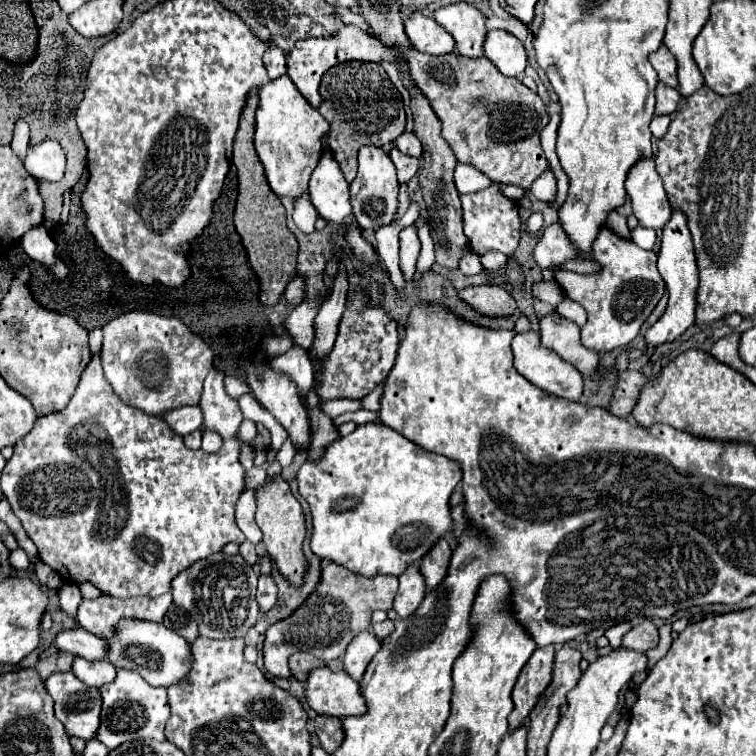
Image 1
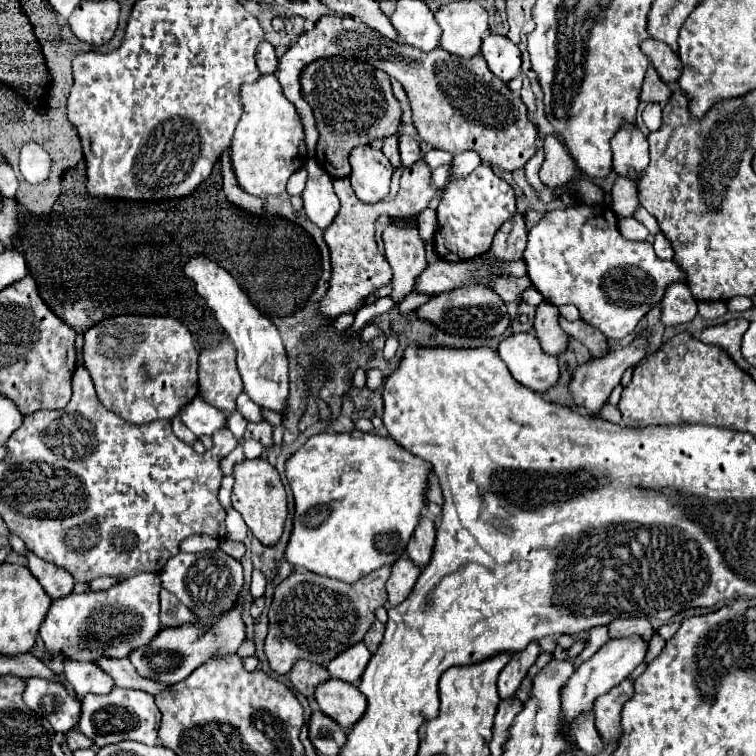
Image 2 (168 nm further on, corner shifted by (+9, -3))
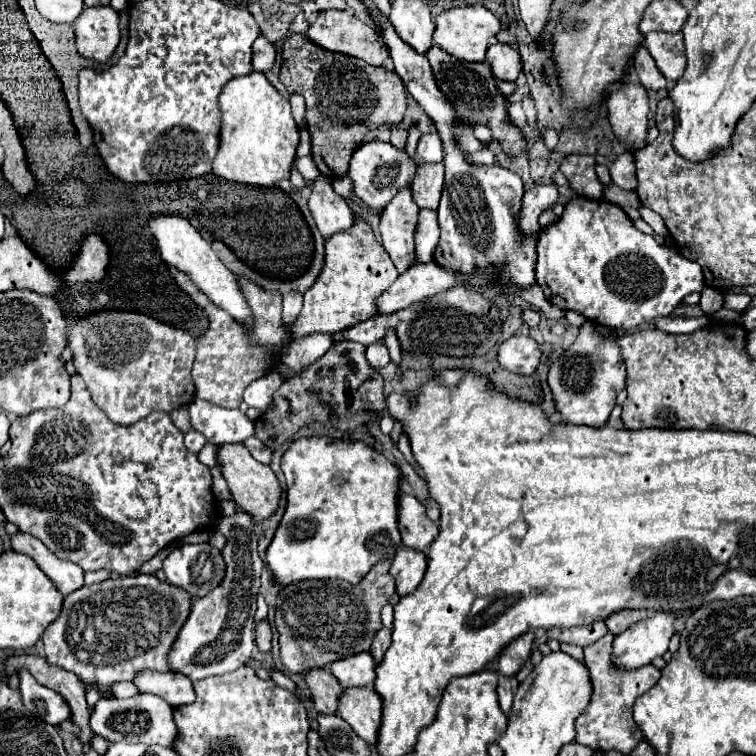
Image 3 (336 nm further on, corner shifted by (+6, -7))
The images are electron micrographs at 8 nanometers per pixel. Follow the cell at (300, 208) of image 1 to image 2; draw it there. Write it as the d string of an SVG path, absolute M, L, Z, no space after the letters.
M302 166L300 170L296 170L290 180L288 180L288 194L294 196L294 194L300 194L304 190L304 184L306 184L306 178L308 178L308 172L306 168Z

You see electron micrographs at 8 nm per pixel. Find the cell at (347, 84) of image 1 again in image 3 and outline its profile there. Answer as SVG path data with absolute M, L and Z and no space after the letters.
M291 34L283 44L279 80L289 94L301 94L307 104L307 130L311 134L311 156L319 172L327 178L347 174L349 160L365 134L373 128L401 124L407 96L397 72L375 68L359 58L329 52L315 46L305 34Z

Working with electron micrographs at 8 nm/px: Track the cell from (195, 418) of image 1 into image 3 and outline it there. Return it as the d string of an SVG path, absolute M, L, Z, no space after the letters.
M195 398L189 404L189 414L191 426L215 446L243 442L255 432L255 424L237 408L217 408L215 404L207 404L205 400Z

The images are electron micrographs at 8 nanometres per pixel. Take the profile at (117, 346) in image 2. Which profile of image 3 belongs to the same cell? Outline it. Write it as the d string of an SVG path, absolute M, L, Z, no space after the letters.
M99 312L83 320L71 322L69 346L73 348L73 362L77 372L83 376L93 402L117 424L131 426L145 418L147 414L161 410L173 412L175 408L189 406L195 398L195 388L191 380L191 368L195 362L195 338L181 328L167 326L155 318L135 314L135 312Z

